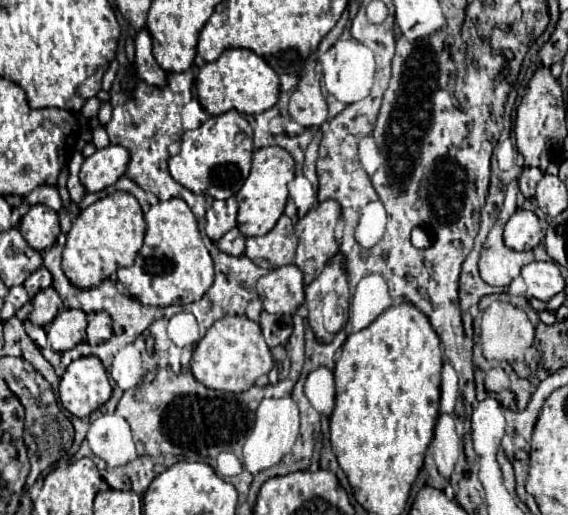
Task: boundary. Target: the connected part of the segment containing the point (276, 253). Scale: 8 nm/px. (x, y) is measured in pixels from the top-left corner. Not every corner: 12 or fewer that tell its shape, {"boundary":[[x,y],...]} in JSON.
{"boundary":[[282,215],[272,231],[246,239],[258,267],[290,265],[296,253],[292,221]]}

